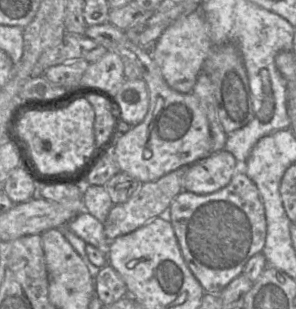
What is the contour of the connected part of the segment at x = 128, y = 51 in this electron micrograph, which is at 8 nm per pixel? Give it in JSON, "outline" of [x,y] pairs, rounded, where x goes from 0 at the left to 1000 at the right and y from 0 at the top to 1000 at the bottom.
{"outline":[[[368,71],[297,84],[287,117],[355,152],[361,165],[456,201],[497,275],[503,346],[486,385],[470,401],[446,405],[436,424],[395,450],[382,479],[402,553],[473,592],[507,589],[716,495],[706,401],[666,314],[652,301],[608,301],[578,288],[510,172],[446,139],[416,97],[395,94]]]}

